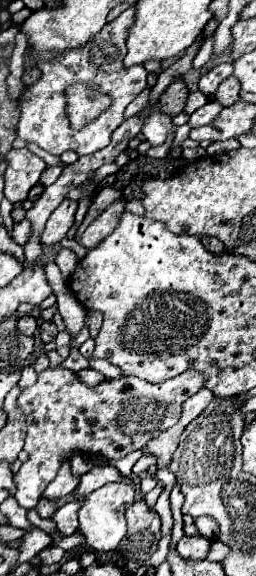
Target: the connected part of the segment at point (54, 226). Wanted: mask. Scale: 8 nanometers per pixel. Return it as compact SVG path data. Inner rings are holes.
M64 200L48 218L46 228L42 232L42 244L56 244L60 242L66 232L72 228L74 224L74 214L78 208L78 200Z

